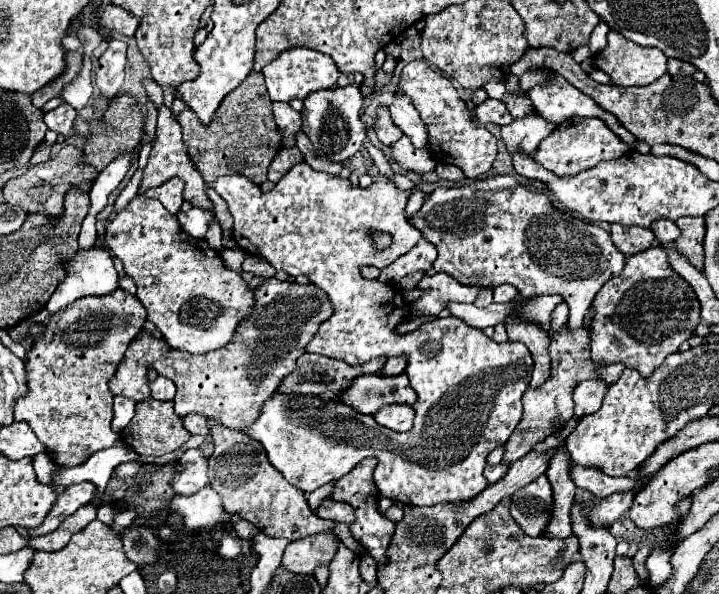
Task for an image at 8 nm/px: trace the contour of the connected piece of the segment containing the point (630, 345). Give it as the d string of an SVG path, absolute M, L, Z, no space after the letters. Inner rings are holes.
M653 245L645 253L627 259L625 269L609 279L595 297L595 317L591 323L591 355L595 363L623 363L649 377L667 355L693 335L699 325L699 301L693 289L679 277L663 245Z

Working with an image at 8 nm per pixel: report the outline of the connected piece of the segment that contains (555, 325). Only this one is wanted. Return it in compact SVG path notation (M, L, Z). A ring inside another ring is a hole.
M559 303L551 313L551 333L557 333L561 327L565 327L567 317L569 317L569 307L565 303Z

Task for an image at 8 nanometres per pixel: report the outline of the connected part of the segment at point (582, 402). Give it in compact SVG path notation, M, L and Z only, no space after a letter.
M599 379L582 381L573 391L575 401L575 415L581 419L589 413L595 413L601 407L603 395L607 393L609 385Z

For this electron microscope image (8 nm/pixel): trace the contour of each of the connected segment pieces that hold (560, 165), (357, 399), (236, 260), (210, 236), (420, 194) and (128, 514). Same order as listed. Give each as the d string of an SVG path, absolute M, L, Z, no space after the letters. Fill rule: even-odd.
M571 117L569 121L557 125L549 137L545 137L535 153L535 161L543 165L547 171L559 175L559 177L571 177L585 169L595 167L601 161L617 159L623 153L627 153L627 145L617 139L611 129L601 119L583 119L583 117Z
M379 373L359 375L351 381L351 385L337 395L337 399L357 413L375 415L385 405L413 405L417 395L413 393L409 379L405 373L397 377L385 377Z
M223 249L223 251L221 251L221 259L223 259L223 263L225 263L229 269L235 269L237 273L243 271L243 269L241 269L241 263L243 263L245 255L243 255L241 249Z
M217 219L211 221L209 231L207 231L207 235L205 235L205 241L207 241L207 245L209 245L211 249L215 249L215 251L221 251L221 249L223 249L223 247L221 247L221 227L219 227L219 221L217 221Z
M419 189L419 191L415 191L415 193L411 195L411 199L409 199L409 205L405 207L405 215L407 215L407 217L411 217L413 213L417 213L417 211L421 209L421 205L423 205L425 197L427 197L427 195L425 195L425 191L421 191L421 189Z
M127 509L127 511L121 511L119 515L115 515L113 525L111 525L111 531L113 531L113 533L119 533L121 529L129 527L129 525L133 523L135 515L137 515L137 509Z

